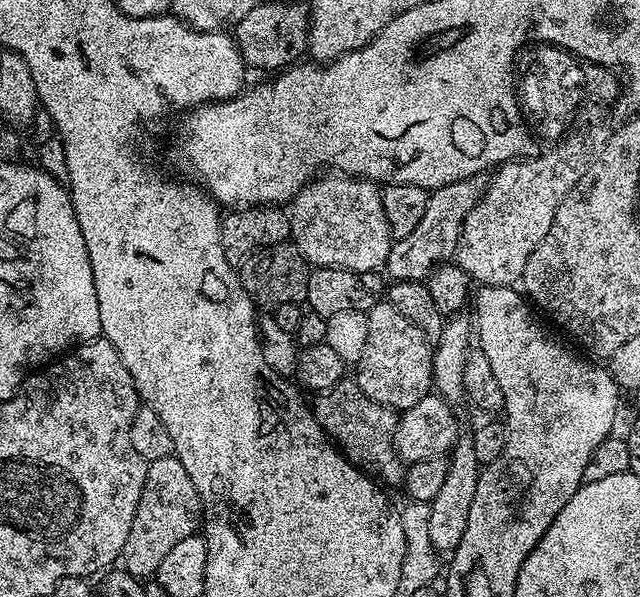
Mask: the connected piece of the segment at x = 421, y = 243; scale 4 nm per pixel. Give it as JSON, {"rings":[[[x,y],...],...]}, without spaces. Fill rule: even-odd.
{"rings":[[[477,173],[474,177],[460,179],[433,190],[420,224],[409,235],[404,235],[404,239],[393,242],[388,251],[385,272],[390,272],[394,281],[425,281],[435,266],[453,258],[458,252],[464,219],[486,193],[487,184],[487,174]]]}

